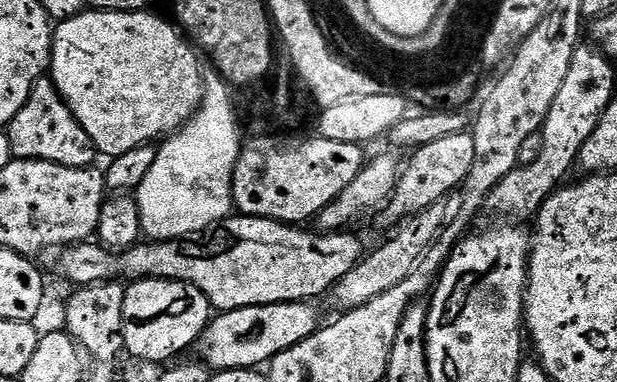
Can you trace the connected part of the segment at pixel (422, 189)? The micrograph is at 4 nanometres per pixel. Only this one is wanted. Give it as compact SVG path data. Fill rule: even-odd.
M464 131L445 135L445 139L433 139L433 143L425 143L420 149L410 154L411 162L402 166L399 182L391 200L385 206L385 213L398 219L414 217L423 213L438 201L450 198L451 193L460 188L467 177L469 167L473 167L473 139L471 133Z

